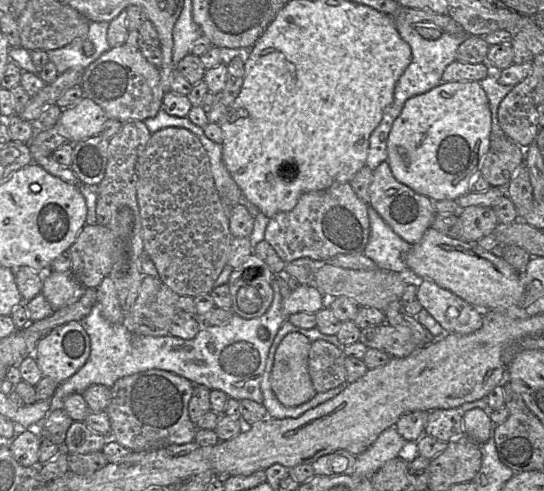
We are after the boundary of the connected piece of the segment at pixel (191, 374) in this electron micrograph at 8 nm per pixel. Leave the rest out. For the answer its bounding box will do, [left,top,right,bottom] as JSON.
[50,276,288,412]

